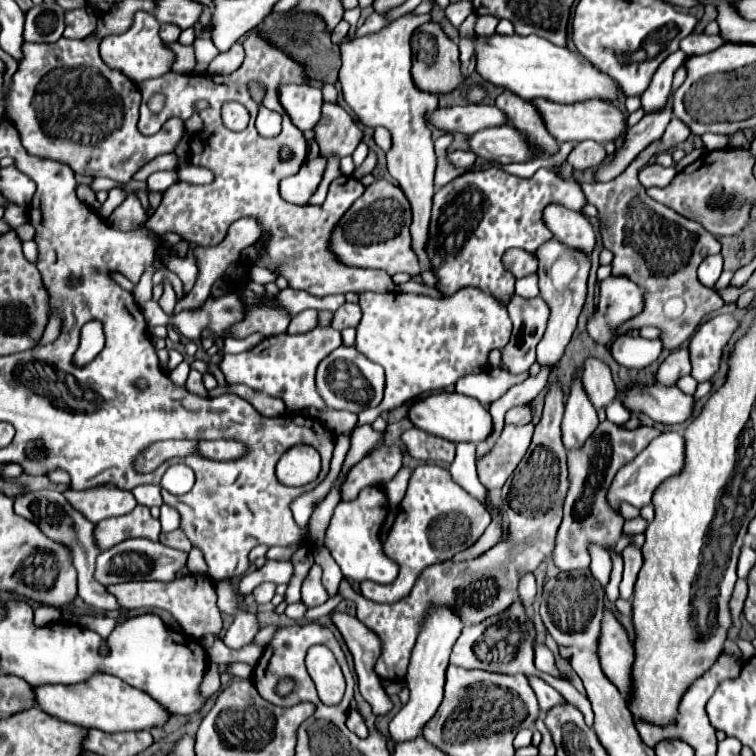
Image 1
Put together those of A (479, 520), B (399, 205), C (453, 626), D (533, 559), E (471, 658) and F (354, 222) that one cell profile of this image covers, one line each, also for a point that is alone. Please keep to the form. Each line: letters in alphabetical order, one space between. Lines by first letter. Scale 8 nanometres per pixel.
A
B F
C
D
E

